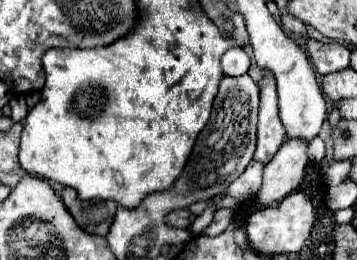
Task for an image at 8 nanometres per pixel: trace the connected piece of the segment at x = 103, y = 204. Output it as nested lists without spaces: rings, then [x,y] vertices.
[[[69,188],[61,192],[61,200],[81,230],[89,234],[105,236],[107,230],[111,228],[111,218],[115,216],[115,210],[117,210],[115,202],[107,202],[107,200],[97,200],[97,202],[85,200],[83,202],[77,198],[75,190],[69,190]]]

